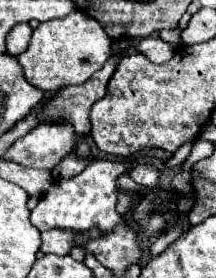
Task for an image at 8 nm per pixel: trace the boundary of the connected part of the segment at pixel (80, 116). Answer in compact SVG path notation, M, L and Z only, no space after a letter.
M119 40L117 50L113 50L109 62L103 64L103 68L97 70L85 84L55 92L55 96L41 108L41 122L71 122L75 126L77 136L89 134L89 108L93 106L93 102L105 96L107 82L117 68L113 56L123 56L123 50L127 50L129 46L129 40Z

